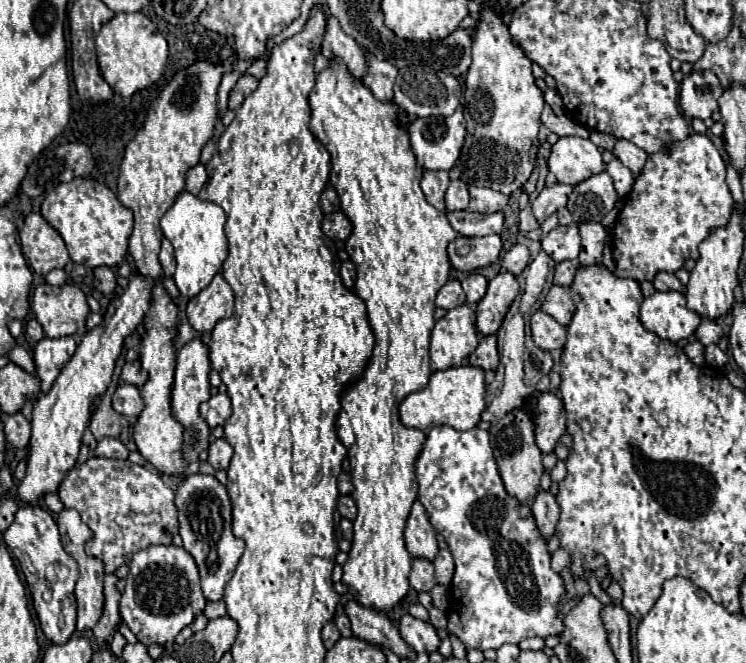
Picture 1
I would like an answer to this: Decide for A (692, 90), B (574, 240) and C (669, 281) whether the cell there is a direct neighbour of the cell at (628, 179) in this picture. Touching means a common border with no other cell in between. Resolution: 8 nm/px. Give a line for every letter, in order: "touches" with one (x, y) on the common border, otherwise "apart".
A: apart
B: apart
C: apart

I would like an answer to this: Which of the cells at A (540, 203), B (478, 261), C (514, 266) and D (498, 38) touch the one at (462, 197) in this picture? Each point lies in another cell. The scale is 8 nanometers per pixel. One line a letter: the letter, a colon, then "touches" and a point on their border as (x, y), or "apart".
A: apart
B: apart
C: apart
D: touches (468, 191)

